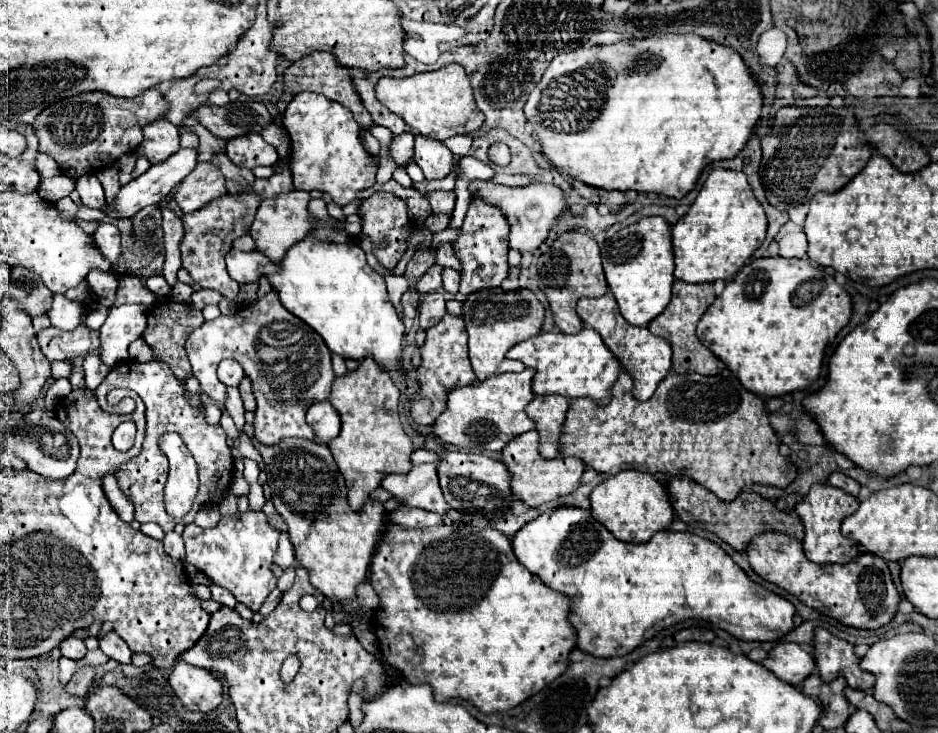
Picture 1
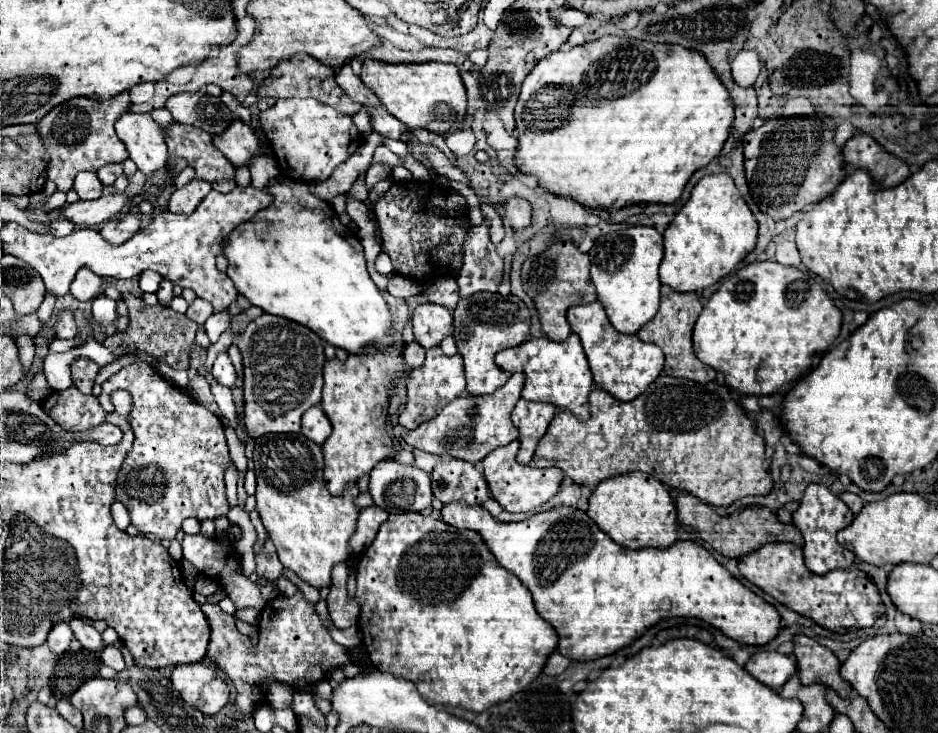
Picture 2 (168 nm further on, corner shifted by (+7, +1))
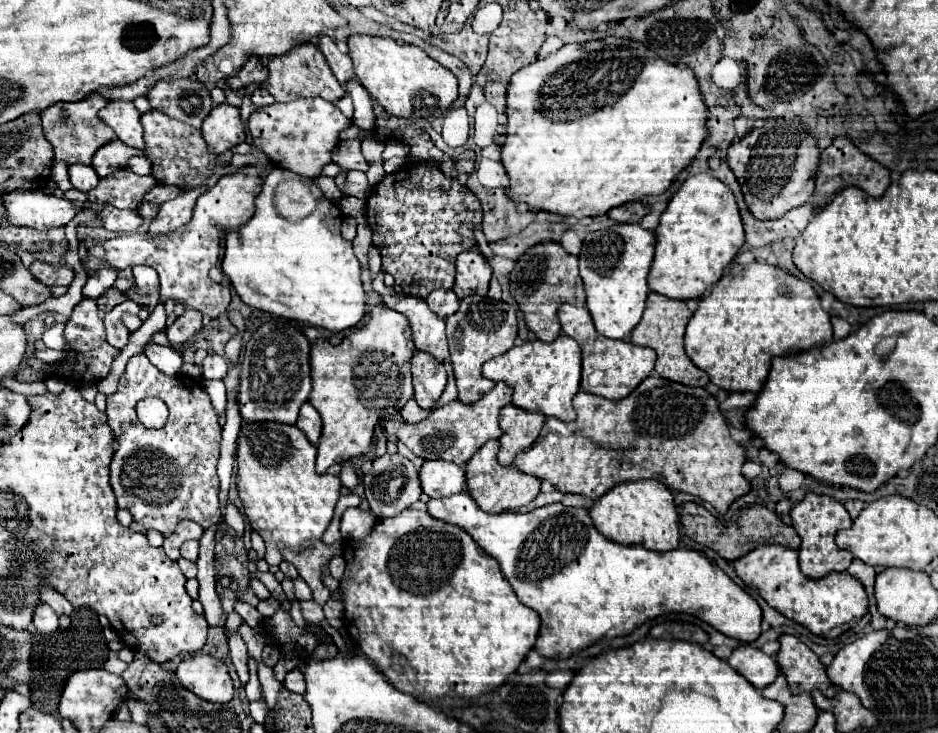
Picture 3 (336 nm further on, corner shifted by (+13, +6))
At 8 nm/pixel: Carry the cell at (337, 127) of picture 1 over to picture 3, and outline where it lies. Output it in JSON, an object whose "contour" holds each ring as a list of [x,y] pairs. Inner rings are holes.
{"contour":[[[322,98],[296,100],[290,104],[270,104],[256,110],[250,116],[250,136],[252,144],[260,148],[274,166],[286,168],[302,178],[318,178],[320,170],[330,162],[332,148],[340,142],[340,130],[348,128],[352,122],[332,104]]]}

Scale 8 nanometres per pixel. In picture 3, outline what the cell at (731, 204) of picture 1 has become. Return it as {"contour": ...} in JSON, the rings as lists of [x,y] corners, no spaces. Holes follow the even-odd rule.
{"contour":[[[696,174],[690,176],[680,190],[670,200],[668,208],[660,216],[660,224],[654,230],[656,236],[656,254],[648,274],[648,288],[656,294],[674,298],[674,300],[690,300],[702,298],[706,290],[710,290],[724,274],[724,268],[734,260],[738,250],[744,244],[744,228],[740,220],[740,212],[730,188],[712,178],[710,174]]]}

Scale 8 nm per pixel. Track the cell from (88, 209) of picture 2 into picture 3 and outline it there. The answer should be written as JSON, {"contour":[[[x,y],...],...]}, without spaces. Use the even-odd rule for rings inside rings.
{"contour":[[[8,192],[4,194],[4,208],[12,226],[24,226],[34,230],[50,230],[54,226],[66,226],[76,208],[62,196],[34,192]]]}

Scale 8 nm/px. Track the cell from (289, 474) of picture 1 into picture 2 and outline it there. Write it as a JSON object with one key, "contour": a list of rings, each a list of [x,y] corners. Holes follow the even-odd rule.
{"contour":[[[302,433],[264,435],[256,439],[254,471],[258,479],[256,509],[276,545],[280,563],[316,589],[330,587],[334,565],[346,563],[352,553],[350,537],[356,531],[360,513],[354,503],[358,497],[358,485],[348,485],[346,493],[340,497],[330,495],[322,477],[322,447],[306,439]]]}

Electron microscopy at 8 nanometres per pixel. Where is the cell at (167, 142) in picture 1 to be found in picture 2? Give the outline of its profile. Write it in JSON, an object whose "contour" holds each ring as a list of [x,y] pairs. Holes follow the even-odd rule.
{"contour":[[[128,111],[116,121],[116,133],[124,141],[130,159],[144,175],[152,175],[166,167],[168,151],[164,129],[152,119],[152,115]]]}

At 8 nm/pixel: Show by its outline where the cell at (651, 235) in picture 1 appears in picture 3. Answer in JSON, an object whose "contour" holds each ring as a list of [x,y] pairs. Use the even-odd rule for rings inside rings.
{"contour":[[[614,224],[606,230],[598,230],[598,232],[590,232],[584,242],[582,242],[582,250],[580,250],[580,278],[584,282],[584,290],[586,290],[586,308],[594,320],[594,328],[606,336],[606,338],[628,338],[630,332],[636,328],[636,324],[642,318],[644,306],[646,306],[646,296],[648,296],[648,284],[646,284],[646,276],[652,264],[652,256],[654,256],[654,246],[656,246],[656,238],[650,230],[644,230],[640,224]]]}

